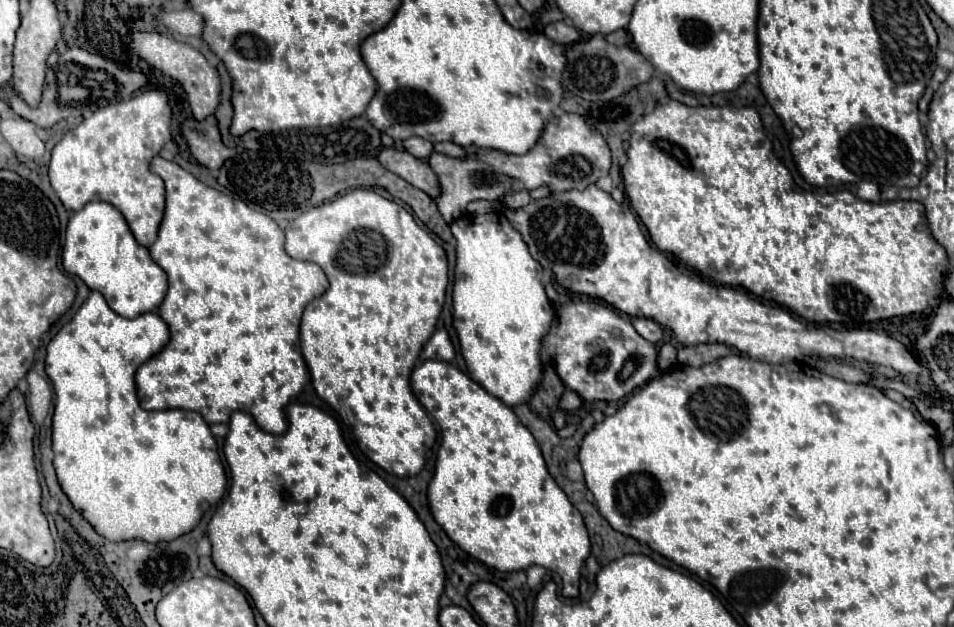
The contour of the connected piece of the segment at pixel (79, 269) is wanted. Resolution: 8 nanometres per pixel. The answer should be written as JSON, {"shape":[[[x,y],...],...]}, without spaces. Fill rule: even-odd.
{"shape":[[[92,201],[70,217],[62,267],[66,273],[80,277],[88,289],[100,291],[108,307],[128,319],[156,311],[168,289],[166,273],[152,261],[148,249],[136,243],[122,213],[104,201]]]}

